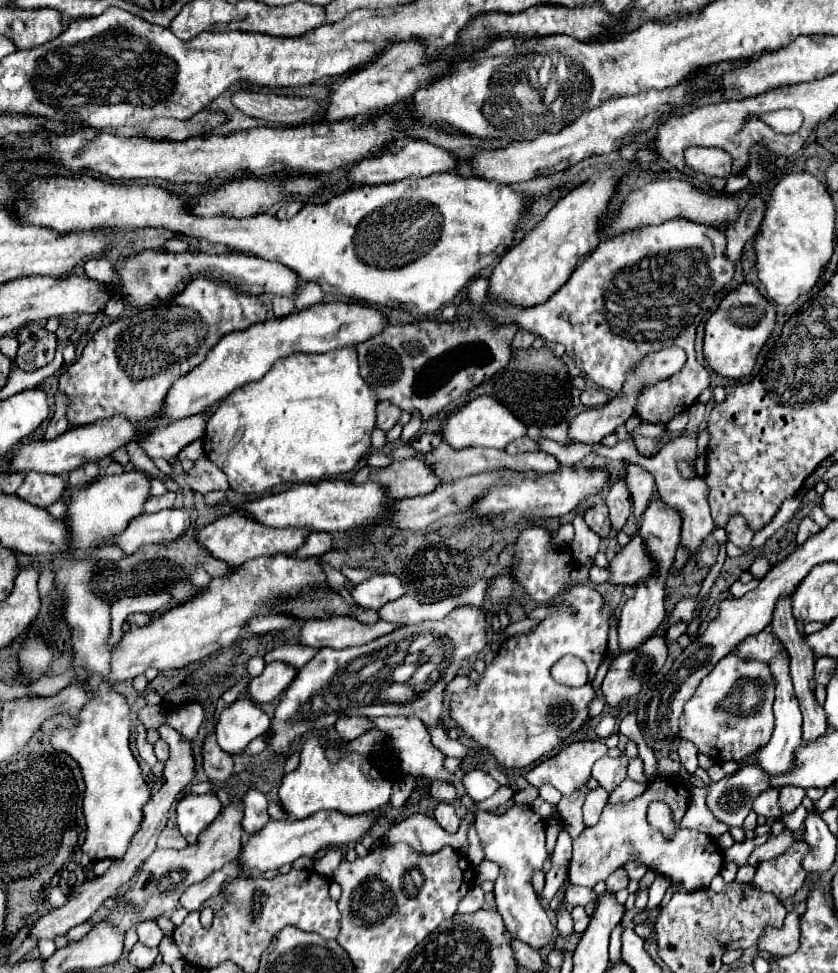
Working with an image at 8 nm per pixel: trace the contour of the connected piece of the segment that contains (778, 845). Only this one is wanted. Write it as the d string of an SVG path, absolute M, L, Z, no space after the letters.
M785 828L781 834L771 836L763 846L757 846L757 848L751 852L751 856L749 856L749 864L751 864L751 866L757 866L757 864L763 862L763 860L779 858L781 854L785 854L785 850L787 850L793 842L797 842L797 840L793 838L793 832L791 832L789 828Z

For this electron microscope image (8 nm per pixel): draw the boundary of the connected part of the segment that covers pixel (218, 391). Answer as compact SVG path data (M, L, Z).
M315 304L311 308L293 312L283 318L257 322L245 330L227 334L221 342L207 354L205 362L191 370L187 376L181 376L167 394L165 414L171 420L181 420L193 414L199 414L213 404L227 398L233 390L245 386L247 382L263 378L273 362L287 358L291 354L325 354L343 346L361 344L389 326L389 320L383 312L363 306L363 304Z

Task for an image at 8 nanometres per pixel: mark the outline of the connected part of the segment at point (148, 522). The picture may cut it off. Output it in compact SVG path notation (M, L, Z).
M169 508L157 514L141 514L133 518L127 530L117 538L117 546L123 548L125 554L137 552L147 544L165 544L181 538L189 528L189 512L185 508Z

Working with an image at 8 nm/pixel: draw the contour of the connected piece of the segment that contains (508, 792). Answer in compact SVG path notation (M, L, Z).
M503 785L491 798L483 801L483 804L477 804L478 810L497 808L512 799L513 796L514 791L509 786Z

